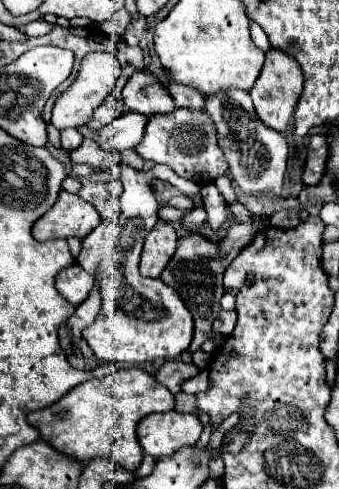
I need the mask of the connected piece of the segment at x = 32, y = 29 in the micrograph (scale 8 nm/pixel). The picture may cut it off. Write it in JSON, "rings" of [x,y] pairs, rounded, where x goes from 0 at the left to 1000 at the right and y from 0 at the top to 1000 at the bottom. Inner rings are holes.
{"rings":[[[112,39],[112,43],[88,43],[88,47],[77,47],[77,51],[53,51],[47,59],[53,59],[59,67],[71,67],[71,72],[124,72],[124,67],[147,63],[153,55],[159,55],[159,51],[147,51],[147,47],[124,43],[124,39]]]}

